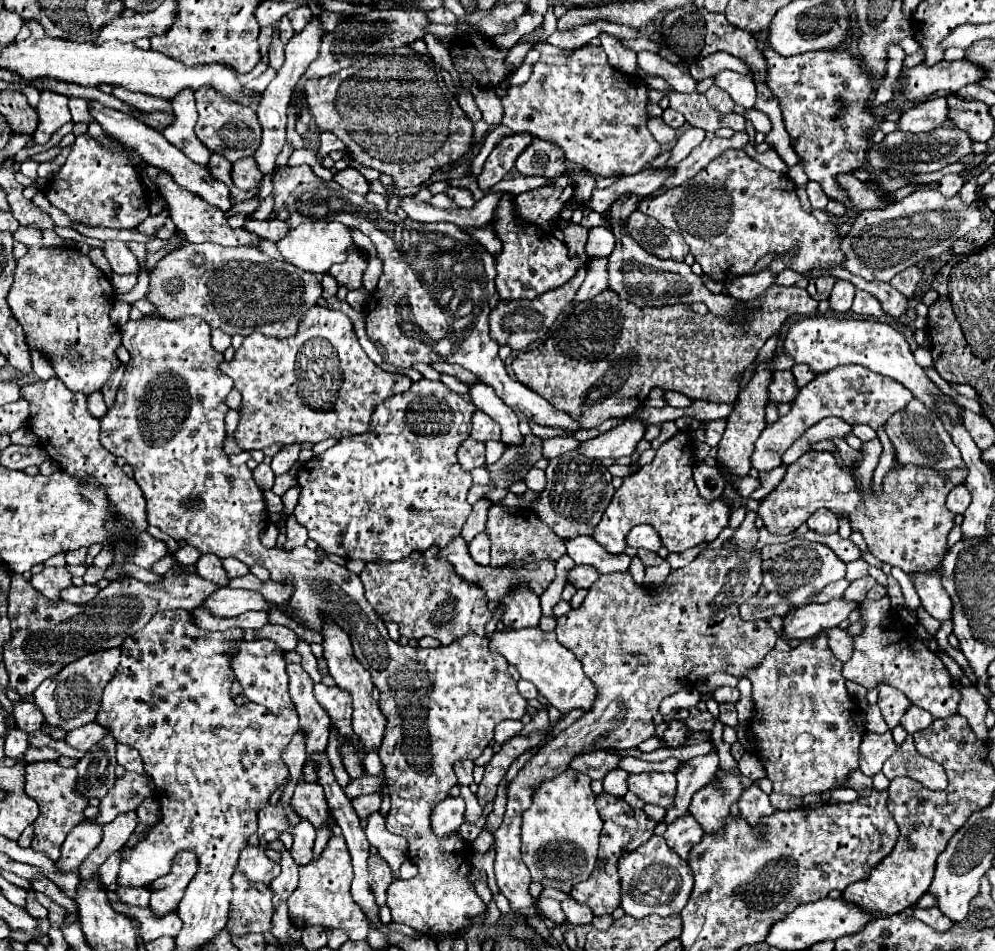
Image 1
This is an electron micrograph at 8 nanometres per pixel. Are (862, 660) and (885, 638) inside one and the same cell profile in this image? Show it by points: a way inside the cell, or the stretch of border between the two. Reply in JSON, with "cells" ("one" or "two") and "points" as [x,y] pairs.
{"cells":"one","points":[[874,653]]}

